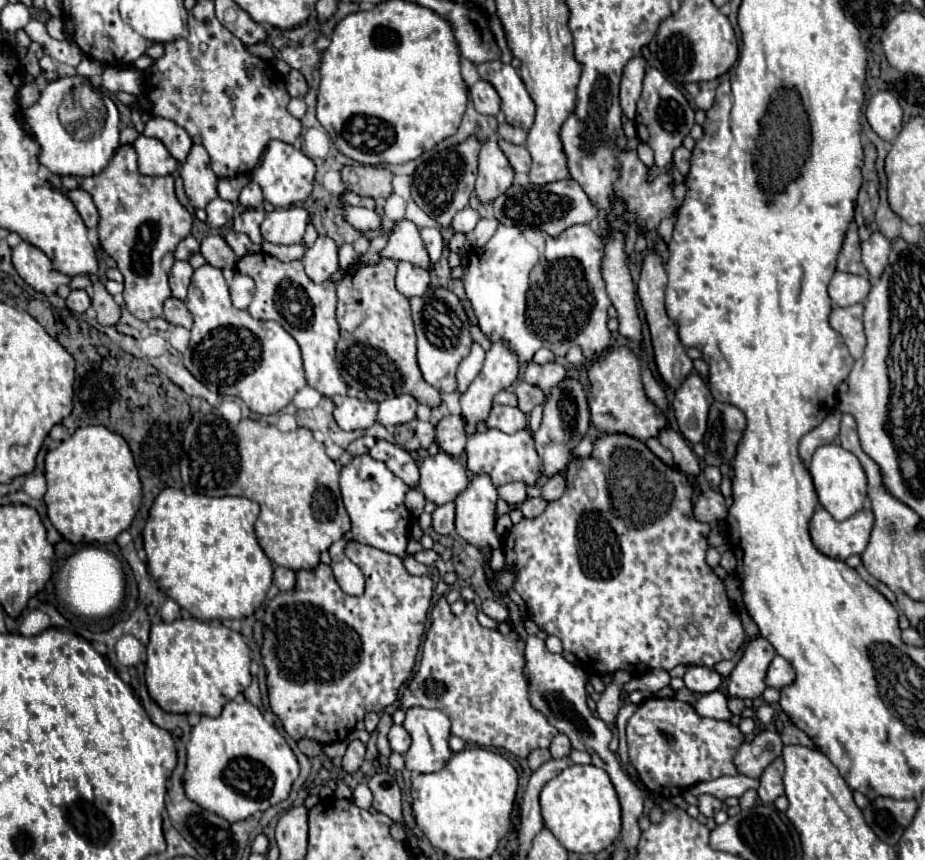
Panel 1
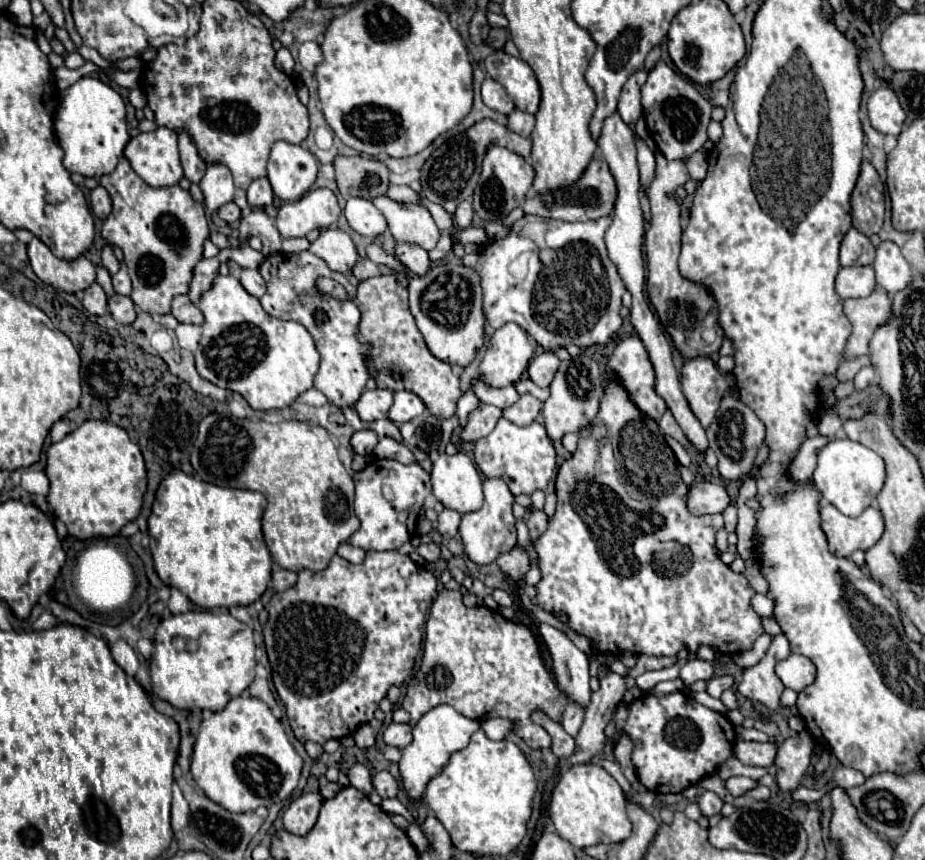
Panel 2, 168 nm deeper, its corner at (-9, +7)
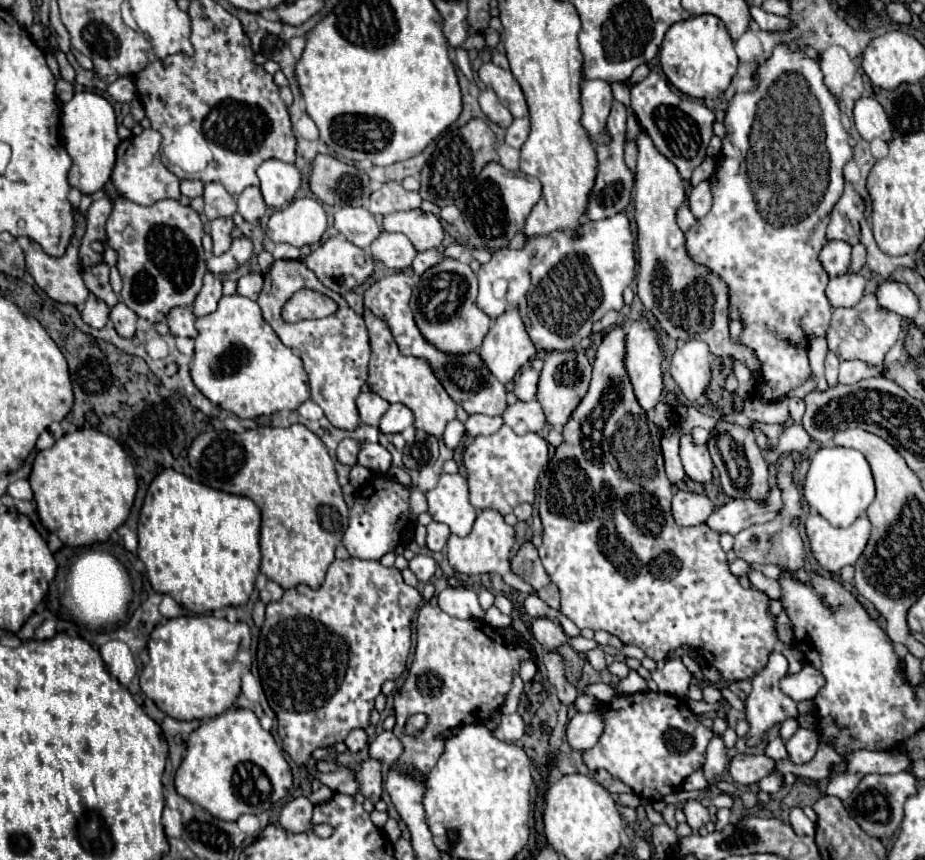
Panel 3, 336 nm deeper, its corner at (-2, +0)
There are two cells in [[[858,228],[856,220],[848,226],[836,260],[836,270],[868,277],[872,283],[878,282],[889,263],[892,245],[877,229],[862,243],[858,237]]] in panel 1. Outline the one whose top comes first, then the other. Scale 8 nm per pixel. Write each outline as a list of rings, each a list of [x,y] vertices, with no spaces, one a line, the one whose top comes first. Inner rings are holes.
[[[854,220],[848,226],[841,251],[836,260],[836,270],[868,277],[861,259],[861,241],[859,239],[859,223]]]
[[[874,229],[871,237],[861,242],[861,259],[872,283],[878,282],[889,263],[892,245],[885,235]]]

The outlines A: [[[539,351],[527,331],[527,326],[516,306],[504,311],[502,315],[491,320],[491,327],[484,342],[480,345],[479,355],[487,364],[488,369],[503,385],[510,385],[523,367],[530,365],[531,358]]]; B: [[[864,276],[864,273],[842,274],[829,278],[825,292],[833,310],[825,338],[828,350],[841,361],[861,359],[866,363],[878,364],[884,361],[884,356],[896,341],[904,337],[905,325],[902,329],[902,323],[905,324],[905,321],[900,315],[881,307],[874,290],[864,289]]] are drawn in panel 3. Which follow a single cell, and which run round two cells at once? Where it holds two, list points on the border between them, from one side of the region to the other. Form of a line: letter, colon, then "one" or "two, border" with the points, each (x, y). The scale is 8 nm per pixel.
A: one
B: two, border (866, 290), (856, 304), (848, 307), (833, 308)

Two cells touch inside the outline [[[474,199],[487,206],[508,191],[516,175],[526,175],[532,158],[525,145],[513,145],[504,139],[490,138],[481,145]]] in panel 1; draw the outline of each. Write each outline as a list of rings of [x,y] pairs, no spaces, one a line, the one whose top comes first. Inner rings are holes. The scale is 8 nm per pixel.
[[[496,138],[485,140],[478,155],[478,173],[474,186],[474,199],[487,206],[508,191],[516,178],[505,152],[502,152]]]
[[[497,139],[497,142],[505,152],[506,158],[513,167],[516,175],[526,175],[528,170],[530,170],[532,158],[528,149],[525,145],[513,145],[510,142],[506,142],[504,139]]]

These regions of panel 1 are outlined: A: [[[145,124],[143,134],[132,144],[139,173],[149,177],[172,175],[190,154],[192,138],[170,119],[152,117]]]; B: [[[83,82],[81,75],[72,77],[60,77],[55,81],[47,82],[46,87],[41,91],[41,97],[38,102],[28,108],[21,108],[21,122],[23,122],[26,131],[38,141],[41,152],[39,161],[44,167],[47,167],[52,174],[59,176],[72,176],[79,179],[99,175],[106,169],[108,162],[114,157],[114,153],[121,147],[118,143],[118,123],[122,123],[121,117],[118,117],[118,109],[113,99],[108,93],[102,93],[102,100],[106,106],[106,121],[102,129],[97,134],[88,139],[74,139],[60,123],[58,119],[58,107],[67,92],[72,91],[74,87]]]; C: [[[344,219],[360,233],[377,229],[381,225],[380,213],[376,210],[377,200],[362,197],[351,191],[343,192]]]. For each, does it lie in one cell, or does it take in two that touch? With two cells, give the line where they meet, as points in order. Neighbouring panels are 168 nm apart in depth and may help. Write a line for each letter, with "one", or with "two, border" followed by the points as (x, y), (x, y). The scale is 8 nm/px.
A: two, border (142, 134), (157, 138), (179, 167)
B: one
C: two, border (343, 204), (361, 205), (375, 210)

